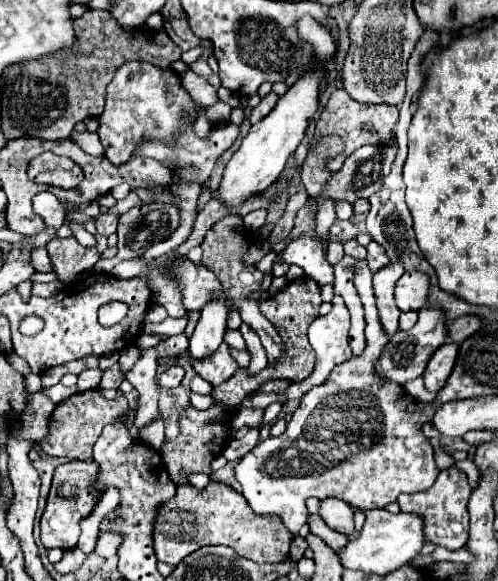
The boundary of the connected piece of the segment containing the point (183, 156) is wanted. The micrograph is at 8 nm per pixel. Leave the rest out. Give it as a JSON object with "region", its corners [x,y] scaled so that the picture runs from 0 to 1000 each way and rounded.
{"region":[[[373,205],[373,215],[369,215],[369,222],[365,222],[365,232],[361,232],[361,239],[353,243],[349,253],[337,253],[329,243],[305,239],[305,243],[281,246],[273,267],[281,267],[281,270],[305,270],[305,274],[313,274],[313,277],[325,277],[325,281],[329,281],[333,287],[341,287],[341,291],[349,291],[349,284],[353,284],[353,291],[361,291],[361,287],[390,287],[390,291],[398,291],[398,315],[410,315],[414,308],[422,306],[434,286],[434,277],[442,274],[442,267],[446,267],[450,260],[458,260],[458,256],[466,253],[466,246],[470,246],[478,236],[482,236],[482,219],[470,215],[470,212],[458,212],[458,215],[446,215],[446,219],[438,219],[438,222],[426,222],[426,225],[422,225],[422,239],[418,239],[418,243],[406,243],[406,239],[398,239],[398,236],[390,232],[386,212],[378,212],[378,205]]]}

